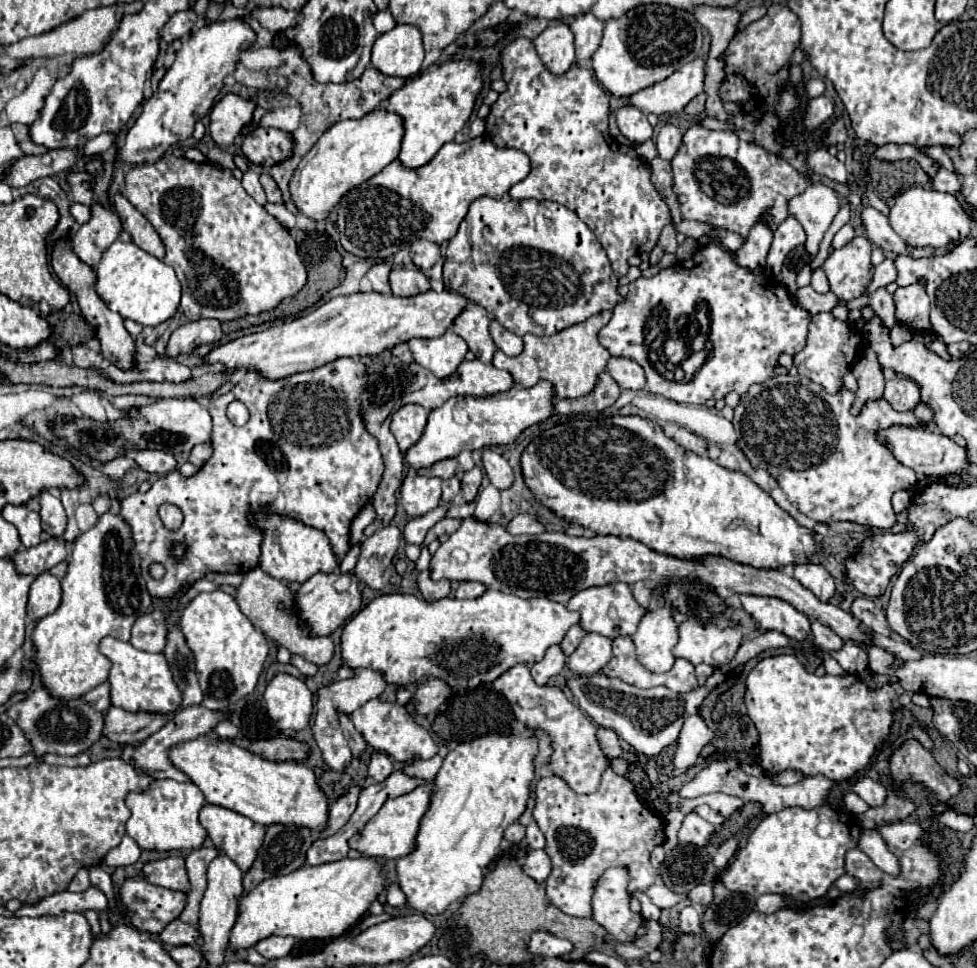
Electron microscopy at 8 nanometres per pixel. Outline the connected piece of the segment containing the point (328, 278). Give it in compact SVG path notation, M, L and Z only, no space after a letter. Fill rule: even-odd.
M292 229L292 235L294 235L294 239L298 243L298 255L300 255L300 259L302 259L302 263L306 265L306 271L308 271L306 287L302 287L302 291L298 295L282 301L276 309L272 309L268 313L248 315L248 317L242 317L242 319L234 319L234 321L222 323L224 333L232 333L232 331L238 331L238 329L248 329L248 327L262 325L262 323L268 323L268 321L274 321L274 319L294 317L296 313L304 311L306 307L312 307L322 295L326 295L330 289L338 287L344 281L346 273L344 273L344 265L342 265L342 255L336 251L336 245L330 239L330 235L318 235L318 231L314 231L314 235L310 235L310 231L298 231L298 229Z

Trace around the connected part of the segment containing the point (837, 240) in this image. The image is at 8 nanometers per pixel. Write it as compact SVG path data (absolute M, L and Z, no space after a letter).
M846 223L836 235L834 235L834 241L832 241L832 247L834 249L840 249L840 247L844 247L846 243L850 243L852 241L852 237L854 237L854 229Z

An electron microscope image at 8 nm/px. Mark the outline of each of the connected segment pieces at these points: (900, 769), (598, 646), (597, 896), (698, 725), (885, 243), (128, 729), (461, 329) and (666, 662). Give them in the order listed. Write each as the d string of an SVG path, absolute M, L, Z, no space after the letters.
M916 739L904 741L898 749L894 749L890 757L890 773L894 779L918 779L920 783L926 783L936 795L938 795L938 805L934 807L936 813L946 811L946 801L960 791L958 779L950 777L932 757L928 749L924 749Z
M586 633L586 639L582 639L576 651L568 657L568 669L574 675L596 675L608 665L610 659L612 639L598 633Z
M622 867L606 871L592 897L592 919L620 943L632 943L636 939L636 929L640 927L640 915L630 911L626 877L626 869Z
M692 715L690 719L686 719L680 739L678 739L678 745L676 745L674 765L678 769L692 767L696 763L702 747L706 743L710 743L714 739L714 735L722 735L722 733L708 729L708 725L704 723L704 719L700 715Z
M864 207L862 213L860 213L860 219L864 223L864 229L866 229L866 235L868 239L882 251L890 251L894 255L900 255L900 253L908 253L908 255L914 255L914 257L926 257L926 255L944 255L946 251L950 249L930 249L930 247L908 247L904 243L902 237L898 237L894 233L894 229L890 227L888 223L888 217L882 215L878 209L874 207Z
M110 707L108 713L104 713L102 735L110 741L130 745L134 741L148 739L168 721L170 719L154 719L154 715L126 715L120 707Z
M468 303L466 309L450 325L450 329L468 343L468 349L482 363L490 363L496 351L496 345L488 333L488 325L490 325L488 313L476 303Z
M668 607L648 611L640 621L638 631L632 635L632 641L636 643L638 661L646 669L654 673L672 669L676 659L672 649L678 643L678 625L672 611Z

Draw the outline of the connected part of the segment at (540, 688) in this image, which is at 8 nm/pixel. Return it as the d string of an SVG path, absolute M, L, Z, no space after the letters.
M520 663L510 667L506 673L502 673L494 683L494 689L502 693L516 715L520 723L524 723L530 729L540 729L548 733L552 743L552 755L548 761L550 771L554 771L558 777L562 777L568 787L576 793L594 793L600 785L600 777L608 767L608 757L602 753L598 739L596 739L596 727L592 719L588 719L580 707L576 707L562 689L552 685L536 685L528 665Z

